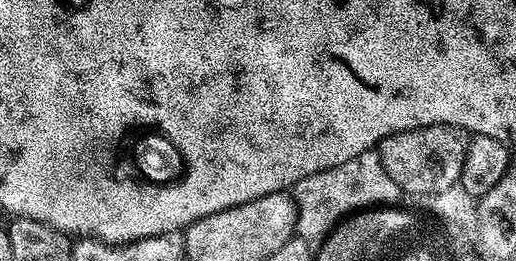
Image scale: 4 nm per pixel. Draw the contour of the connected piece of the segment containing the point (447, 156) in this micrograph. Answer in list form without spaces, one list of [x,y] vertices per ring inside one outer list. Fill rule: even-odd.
[[[434,124],[386,136],[378,147],[382,168],[386,168],[390,180],[394,180],[394,184],[398,184],[405,195],[440,194],[459,183],[469,137],[468,131],[460,126],[446,124]]]

